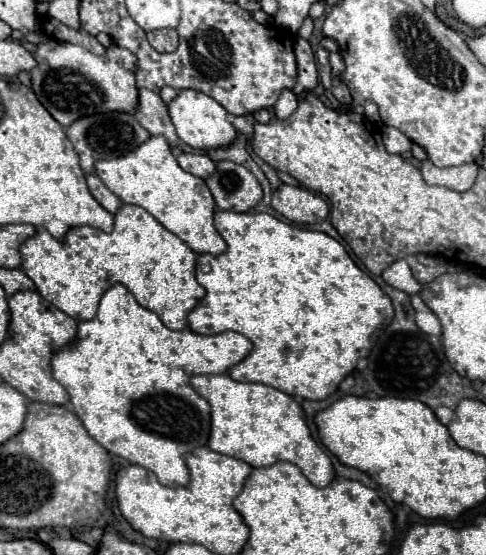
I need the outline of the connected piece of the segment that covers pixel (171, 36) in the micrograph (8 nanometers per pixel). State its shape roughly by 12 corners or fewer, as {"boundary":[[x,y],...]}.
{"boundary":[[178,26],[148,32],[148,42],[158,52],[178,48]]}

